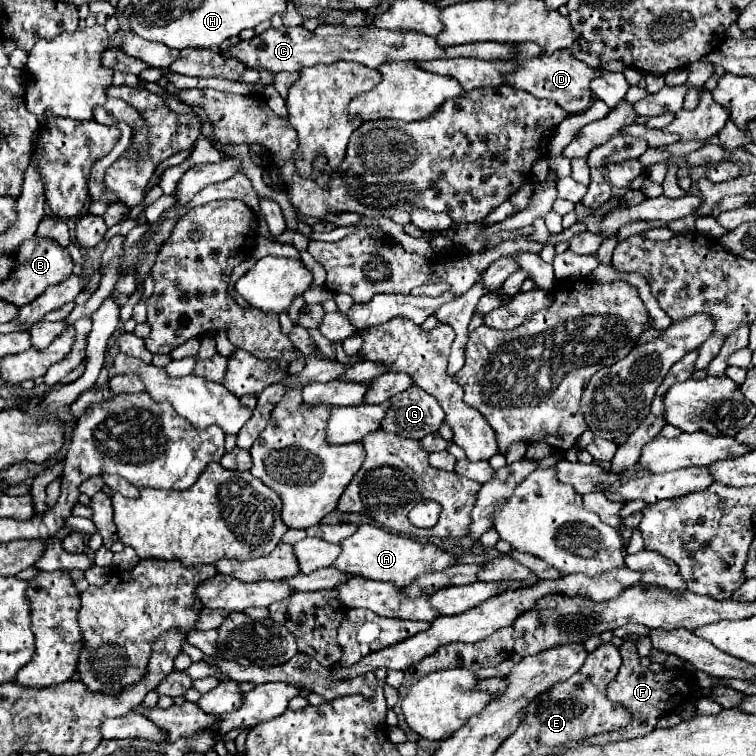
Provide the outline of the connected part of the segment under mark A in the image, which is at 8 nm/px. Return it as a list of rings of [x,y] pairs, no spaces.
[[[364,524],[342,542],[342,554],[334,562],[334,568],[338,570],[348,570],[350,574],[360,574],[370,580],[382,580],[382,582],[392,582],[400,588],[410,586],[420,574],[434,572],[434,570],[444,570],[448,566],[456,564],[456,556],[450,552],[440,550],[434,544],[422,544],[418,540],[412,540],[402,534],[394,534],[390,530]]]

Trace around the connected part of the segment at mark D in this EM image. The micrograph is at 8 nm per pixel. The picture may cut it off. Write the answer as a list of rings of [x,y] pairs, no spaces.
[[[522,44],[522,50],[514,62],[518,64],[518,70],[508,74],[506,78],[508,84],[528,90],[536,98],[550,98],[558,106],[562,106],[568,114],[582,114],[584,110],[588,110],[594,98],[590,90],[590,82],[592,78],[598,78],[600,70],[586,66],[584,62],[574,58],[570,50],[556,50],[548,56],[536,44]]]

